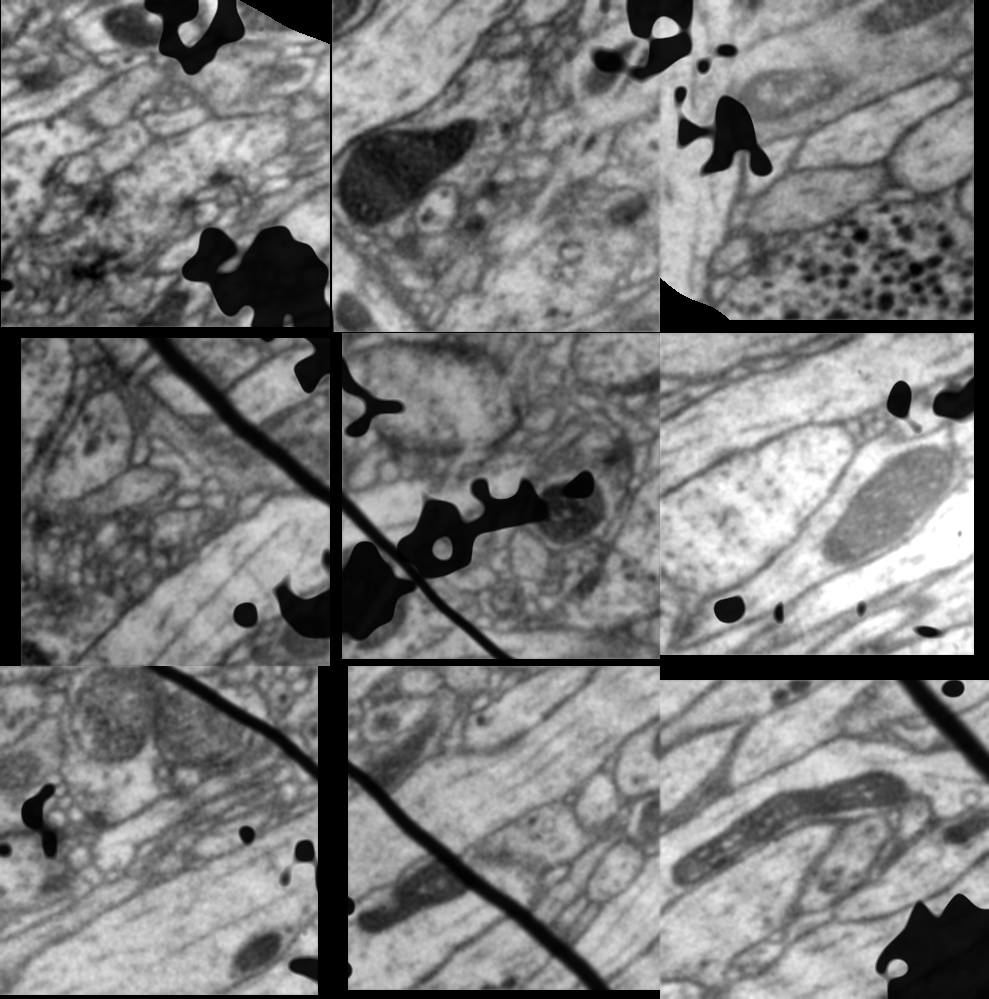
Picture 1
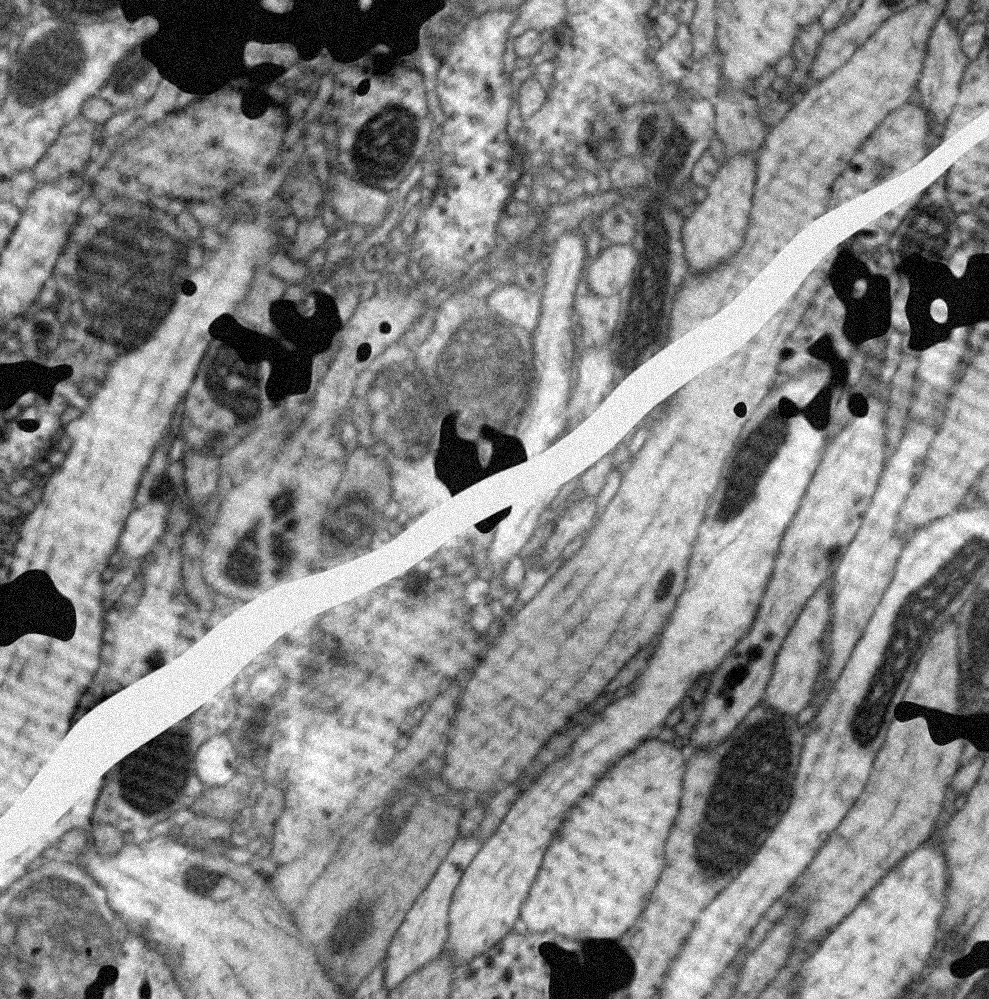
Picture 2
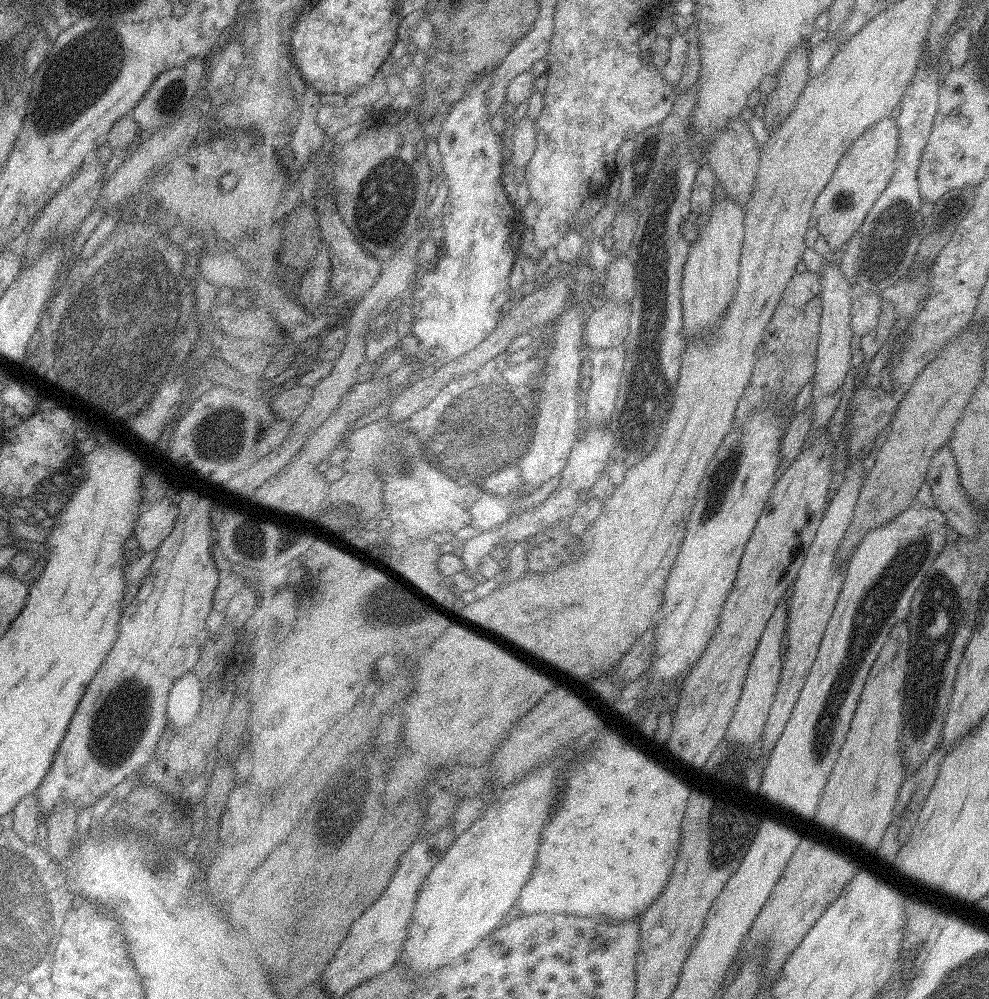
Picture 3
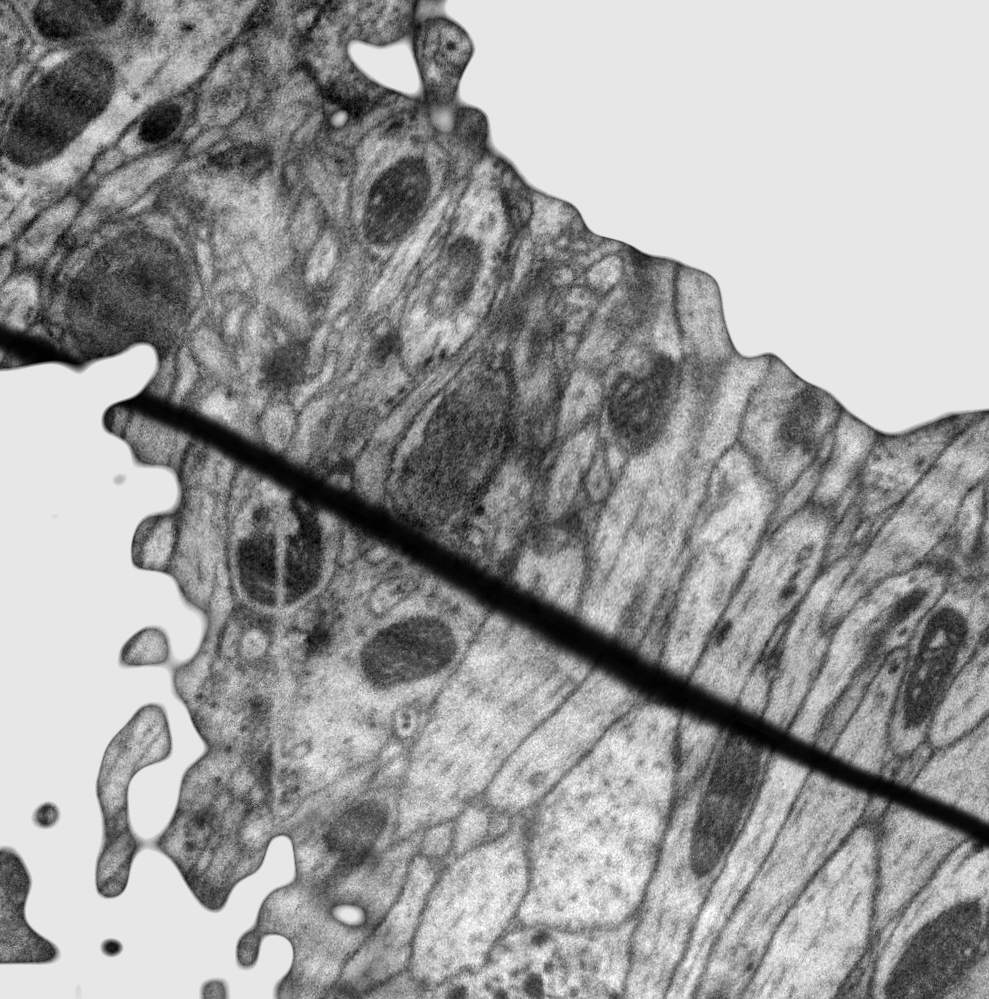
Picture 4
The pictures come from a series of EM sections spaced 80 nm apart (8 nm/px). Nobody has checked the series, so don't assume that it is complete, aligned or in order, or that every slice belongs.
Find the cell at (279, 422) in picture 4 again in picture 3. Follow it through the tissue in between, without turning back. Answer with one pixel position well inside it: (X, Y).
(292, 403)

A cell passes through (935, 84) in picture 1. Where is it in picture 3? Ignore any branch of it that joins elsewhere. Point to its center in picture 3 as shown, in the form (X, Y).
(373, 949)

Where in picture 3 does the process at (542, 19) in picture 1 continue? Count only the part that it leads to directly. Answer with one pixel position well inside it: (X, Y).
(152, 527)

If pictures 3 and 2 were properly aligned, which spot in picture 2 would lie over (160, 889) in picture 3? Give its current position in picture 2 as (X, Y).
(213, 906)

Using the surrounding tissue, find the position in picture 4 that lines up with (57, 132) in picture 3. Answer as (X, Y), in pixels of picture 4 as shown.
(37, 156)

